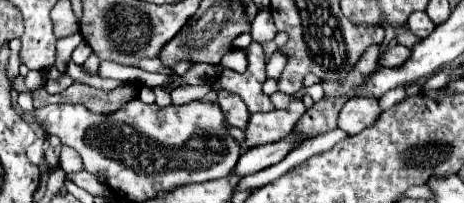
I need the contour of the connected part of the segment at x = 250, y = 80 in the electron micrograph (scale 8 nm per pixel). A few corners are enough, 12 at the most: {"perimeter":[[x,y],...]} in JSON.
{"perimeter":[[254,41],[244,51],[248,69],[222,67],[216,87],[240,95],[250,113],[272,111],[262,91],[266,61]]}

